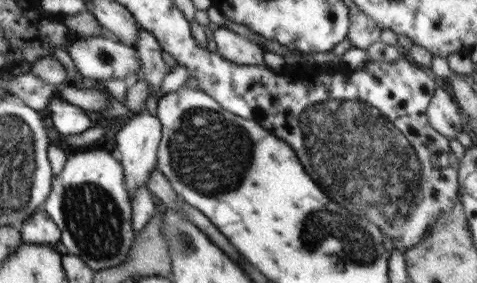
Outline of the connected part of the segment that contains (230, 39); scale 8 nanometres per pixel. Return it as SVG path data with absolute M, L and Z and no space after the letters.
M219 26L213 35L217 53L226 60L244 66L264 65L262 47L248 37L236 34L232 27Z

